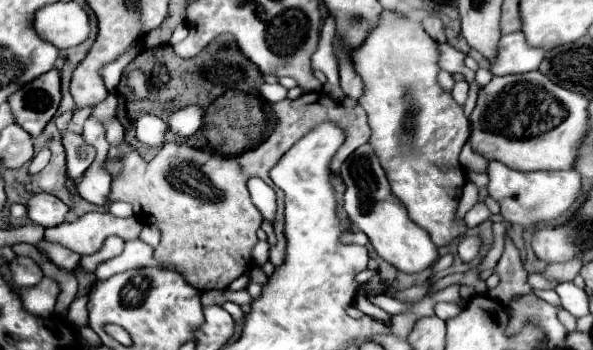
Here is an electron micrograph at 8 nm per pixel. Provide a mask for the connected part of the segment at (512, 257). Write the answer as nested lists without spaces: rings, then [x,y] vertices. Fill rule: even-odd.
[[[505,238],[505,250],[503,250],[501,260],[495,266],[495,272],[499,274],[501,282],[497,284],[497,288],[489,290],[487,296],[491,296],[491,298],[495,298],[495,300],[499,300],[503,304],[507,304],[507,302],[511,302],[513,296],[531,294],[533,292],[531,284],[527,282],[527,270],[523,268],[519,252],[511,244],[509,238]]]

